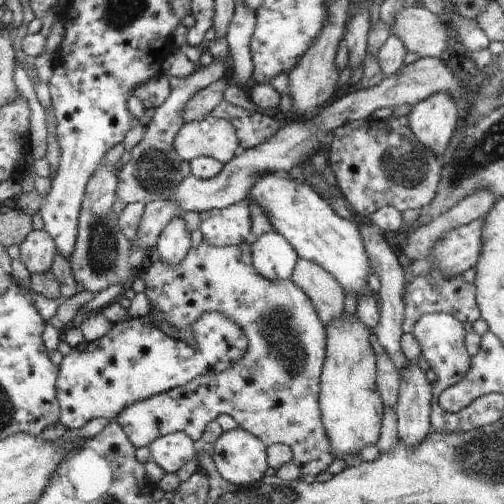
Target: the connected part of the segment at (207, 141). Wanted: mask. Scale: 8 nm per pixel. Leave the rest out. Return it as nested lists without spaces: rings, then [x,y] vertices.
[[[210,115],[186,123],[176,137],[174,146],[179,157],[189,164],[196,157],[210,157],[225,165],[240,148],[232,125],[227,120]]]

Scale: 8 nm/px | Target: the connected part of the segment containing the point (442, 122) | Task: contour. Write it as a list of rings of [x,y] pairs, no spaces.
[[[439,92],[411,106],[405,118],[413,137],[441,161],[441,155],[457,126],[455,104]]]

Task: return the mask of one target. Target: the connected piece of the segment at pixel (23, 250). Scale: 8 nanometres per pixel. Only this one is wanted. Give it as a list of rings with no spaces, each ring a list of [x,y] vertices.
[[[33,230],[20,245],[20,260],[31,274],[52,271],[59,256],[54,239],[44,230]]]

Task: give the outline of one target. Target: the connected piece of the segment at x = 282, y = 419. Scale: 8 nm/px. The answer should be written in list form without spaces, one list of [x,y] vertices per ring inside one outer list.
[[[244,241],[238,246],[223,246],[223,247],[211,247],[209,244],[205,245],[203,242],[197,246],[197,248],[192,248],[190,254],[185,258],[182,264],[176,266],[168,266],[162,261],[154,262],[151,265],[145,265],[142,272],[142,278],[146,283],[147,289],[143,292],[149,300],[149,312],[143,316],[148,322],[155,324],[154,318],[151,313],[158,313],[166,324],[169,324],[171,328],[177,330],[180,340],[184,341],[187,345],[194,344],[193,340],[193,328],[191,324],[195,322],[196,318],[200,316],[203,312],[207,311],[217,311],[217,313],[223,314],[228,317],[237,327],[245,334],[247,340],[246,352],[243,354],[242,360],[239,360],[237,365],[223,370],[215,375],[204,375],[196,377],[195,380],[189,382],[187,385],[176,387],[175,389],[169,390],[167,393],[162,393],[156,395],[155,397],[147,398],[143,401],[138,401],[134,405],[127,406],[118,417],[117,423],[125,430],[125,434],[129,436],[131,443],[138,448],[149,448],[151,444],[168,435],[169,433],[175,433],[178,431],[185,432],[194,441],[198,441],[203,433],[203,428],[207,425],[207,422],[213,421],[217,416],[221,414],[226,414],[230,416],[237,424],[239,429],[249,432],[254,438],[257,438],[265,447],[268,445],[283,444],[290,449],[292,455],[292,462],[297,468],[299,468],[300,475],[297,479],[300,479],[306,484],[314,482],[314,477],[317,472],[325,471],[327,466],[334,460],[332,458],[330,447],[328,446],[327,438],[325,437],[320,415],[317,407],[318,400],[318,387],[319,378],[322,370],[322,363],[324,362],[324,351],[325,351],[325,340],[326,331],[322,323],[316,318],[315,310],[311,307],[307,296],[303,292],[290,282],[290,280],[279,280],[270,282],[263,279],[257,272],[255,272],[250,254],[250,241]]]

